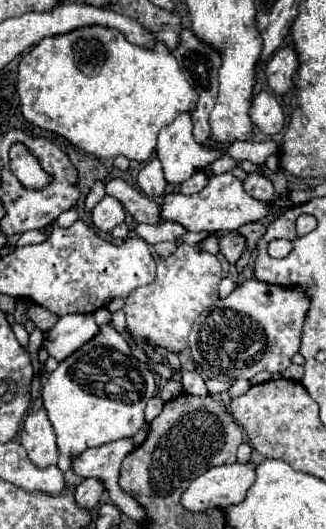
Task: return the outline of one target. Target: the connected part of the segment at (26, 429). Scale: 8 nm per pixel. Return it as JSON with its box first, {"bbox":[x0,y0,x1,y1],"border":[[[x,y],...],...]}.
{"bbox":[19,409,59,469],"border":[[[39,409],[37,413],[25,417],[23,429],[19,433],[19,443],[39,469],[57,465],[59,451],[55,445],[55,431],[45,409]]]}

